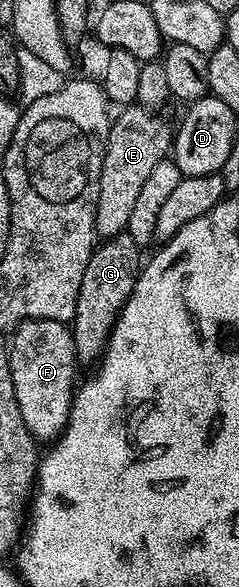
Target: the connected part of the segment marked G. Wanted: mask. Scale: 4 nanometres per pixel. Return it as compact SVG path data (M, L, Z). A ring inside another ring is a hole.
M128 232L115 237L105 238L95 248L88 259L88 267L84 267L84 279L80 279L80 295L76 299L76 315L72 322L74 334L74 356L79 362L97 362L106 352L106 344L110 341L110 333L118 321L124 303L134 294L138 282L141 257L140 247Z

